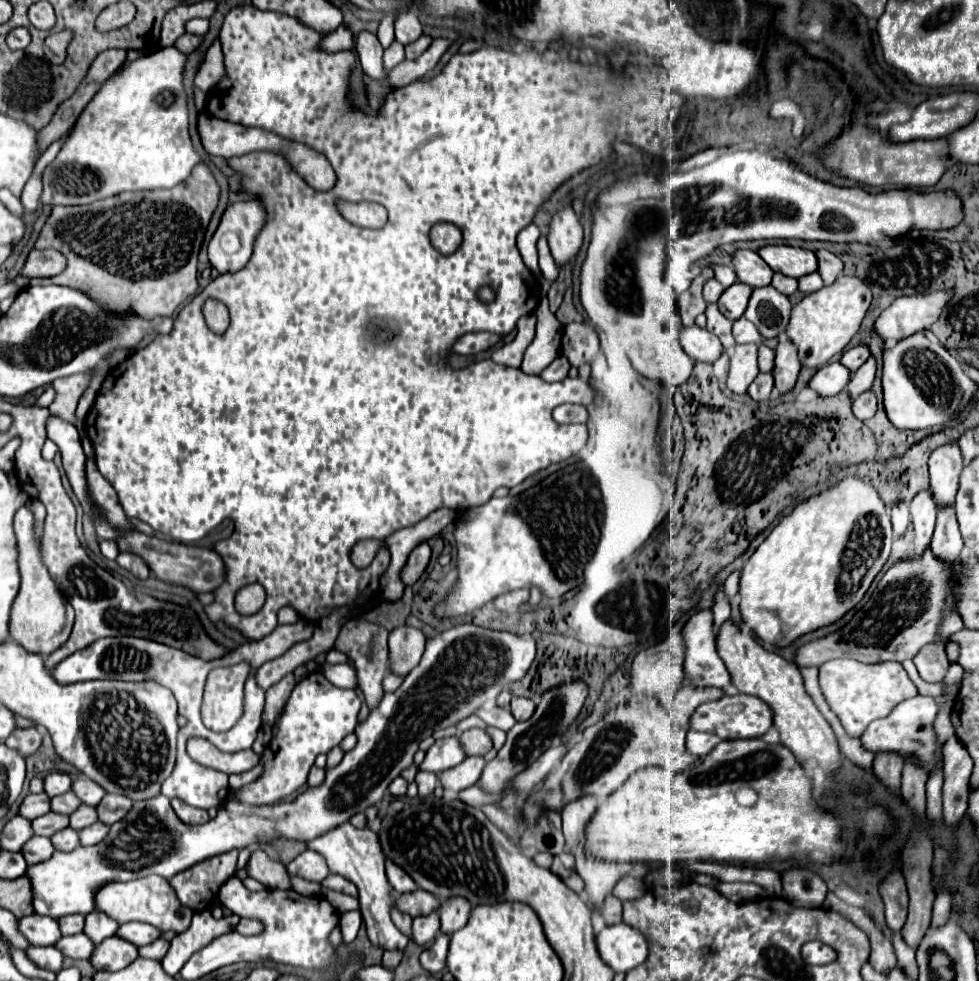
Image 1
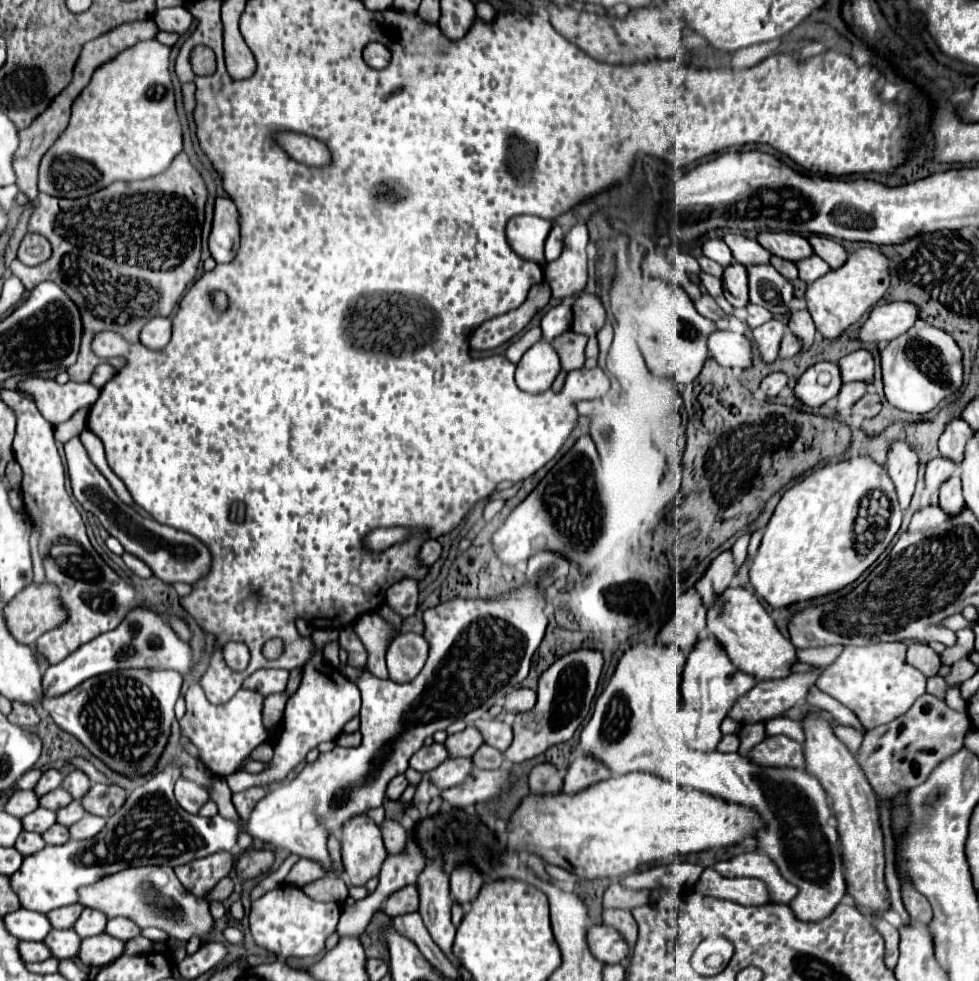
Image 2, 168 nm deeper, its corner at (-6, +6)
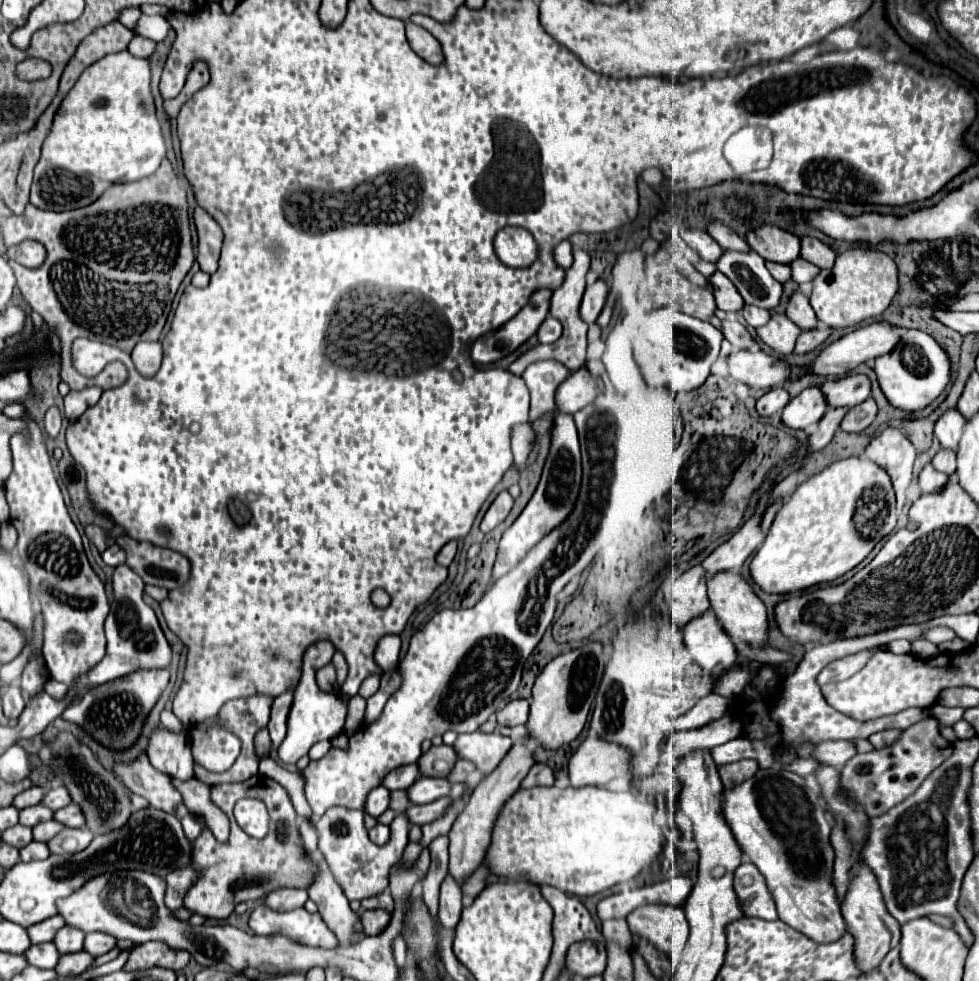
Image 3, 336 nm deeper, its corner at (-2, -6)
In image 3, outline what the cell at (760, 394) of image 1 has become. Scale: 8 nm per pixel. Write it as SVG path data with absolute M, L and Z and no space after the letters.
M774 387L768 393L764 393L758 403L756 403L756 411L760 417L770 417L774 413L780 413L784 409L784 405L790 401L786 389L782 387Z

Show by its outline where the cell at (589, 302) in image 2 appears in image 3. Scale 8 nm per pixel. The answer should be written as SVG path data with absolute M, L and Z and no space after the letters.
M598 279L596 283L586 287L584 299L582 299L582 307L580 307L580 315L586 323L594 323L606 303L606 295L608 295L608 283L604 279Z

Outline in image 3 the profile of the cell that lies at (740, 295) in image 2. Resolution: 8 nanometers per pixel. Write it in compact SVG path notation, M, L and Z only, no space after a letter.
M716 271L712 277L708 277L708 283L712 285L716 305L722 311L740 311L744 307L744 299L740 297L734 283L720 271Z

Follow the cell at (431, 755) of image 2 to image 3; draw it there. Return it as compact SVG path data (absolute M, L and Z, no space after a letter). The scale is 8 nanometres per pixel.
M412 763L412 765L402 765L394 771L390 771L390 775L386 775L386 779L382 781L382 785L388 789L388 791L398 791L398 789L408 789L416 779L420 777L418 773L418 765Z

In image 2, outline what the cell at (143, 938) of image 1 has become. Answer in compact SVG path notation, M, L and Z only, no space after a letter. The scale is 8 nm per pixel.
M114 917L108 921L106 925L106 933L110 933L112 937L116 939L122 939L122 941L128 941L128 939L134 939L142 933L142 929L132 921L132 919L126 919L126 917Z

